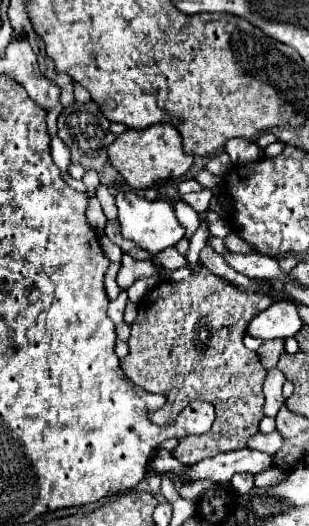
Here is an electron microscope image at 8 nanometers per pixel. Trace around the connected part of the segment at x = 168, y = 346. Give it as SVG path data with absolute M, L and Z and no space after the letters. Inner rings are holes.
M201 269L193 277L187 277L179 283L163 279L159 281L153 291L145 293L139 303L137 319L131 327L129 337L129 353L121 359L121 369L125 375L139 387L149 393L163 393L167 395L167 405L159 411L153 411L149 419L157 425L167 425L177 419L177 415L191 403L191 401L207 401L217 409L217 423L213 423L211 431L197 437L179 439L179 445L173 449L173 457L179 459L183 465L193 465L203 457L213 457L217 453L227 453L233 449L247 447L247 439L259 431L259 421L263 419L263 379L265 367L261 365L255 351L249 351L243 345L245 329L255 313L267 309L275 299L261 295L261 293L243 293L233 285L227 285L221 277L207 273Z

